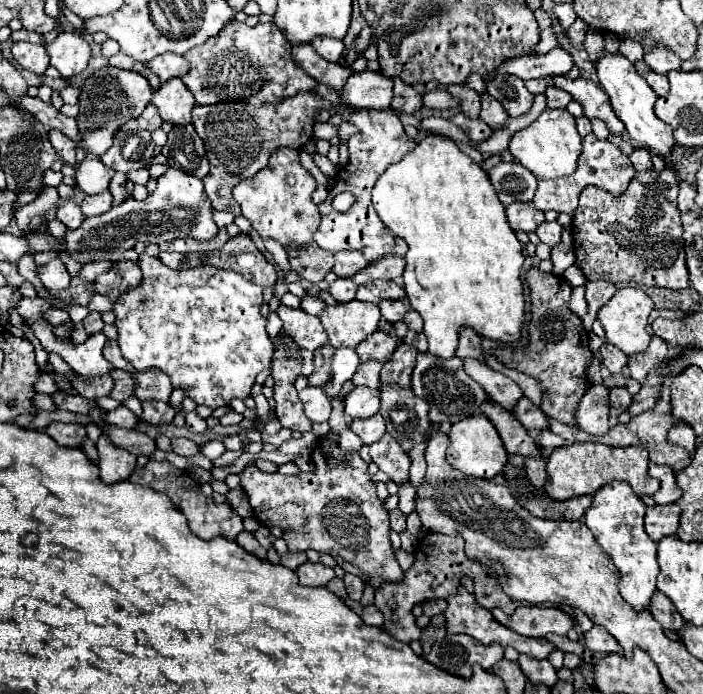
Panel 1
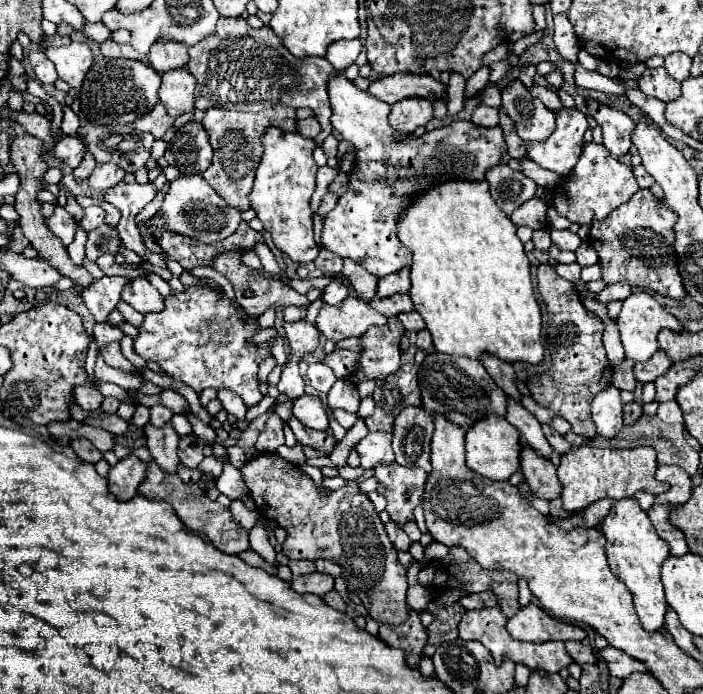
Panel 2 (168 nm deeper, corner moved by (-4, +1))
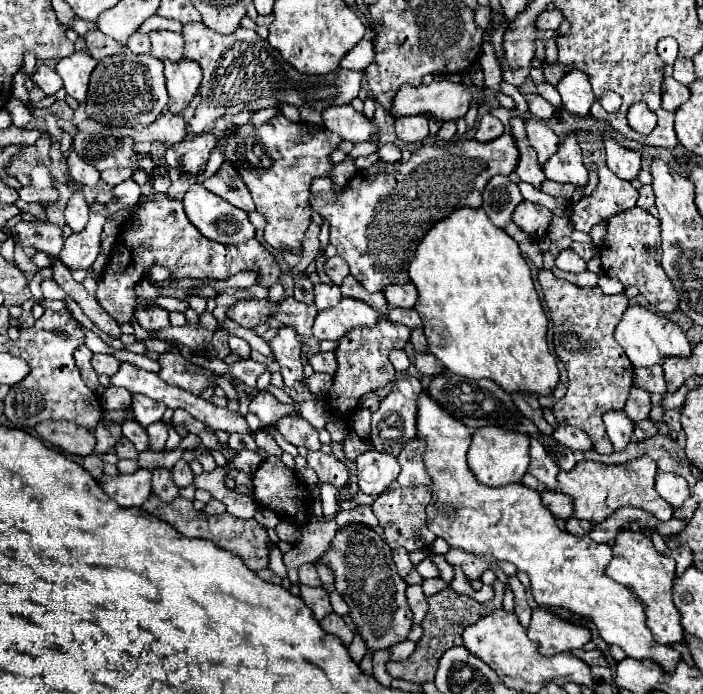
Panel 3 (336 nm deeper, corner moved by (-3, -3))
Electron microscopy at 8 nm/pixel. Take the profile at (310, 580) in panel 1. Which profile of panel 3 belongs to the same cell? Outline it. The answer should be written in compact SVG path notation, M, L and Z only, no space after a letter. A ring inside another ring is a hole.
M301 586L301 598L313 610L313 618L317 622L321 622L325 616L329 616L331 604L329 604L329 594L325 592L325 588Z

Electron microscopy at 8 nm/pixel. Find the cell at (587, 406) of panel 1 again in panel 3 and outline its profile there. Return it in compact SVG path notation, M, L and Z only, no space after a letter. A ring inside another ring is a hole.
M611 410L603 414L603 422L607 428L607 436L613 442L615 450L623 450L633 436L633 428L635 422L629 420L629 416L625 416L623 410Z

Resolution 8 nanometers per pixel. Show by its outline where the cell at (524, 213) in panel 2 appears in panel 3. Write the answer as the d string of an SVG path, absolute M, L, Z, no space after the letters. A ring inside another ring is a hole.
M523 200L523 202L515 208L515 212L513 212L513 222L515 222L525 234L529 234L533 240L545 238L547 228L549 228L549 224L551 224L551 218L553 218L553 214L551 214L547 208L537 206L537 204L529 202L529 200Z

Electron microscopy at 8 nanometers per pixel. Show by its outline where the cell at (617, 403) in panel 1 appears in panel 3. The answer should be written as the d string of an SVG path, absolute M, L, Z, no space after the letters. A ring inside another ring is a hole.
M653 420L637 422L637 426L635 426L635 440L645 440L649 436L657 436L657 426L653 424Z

